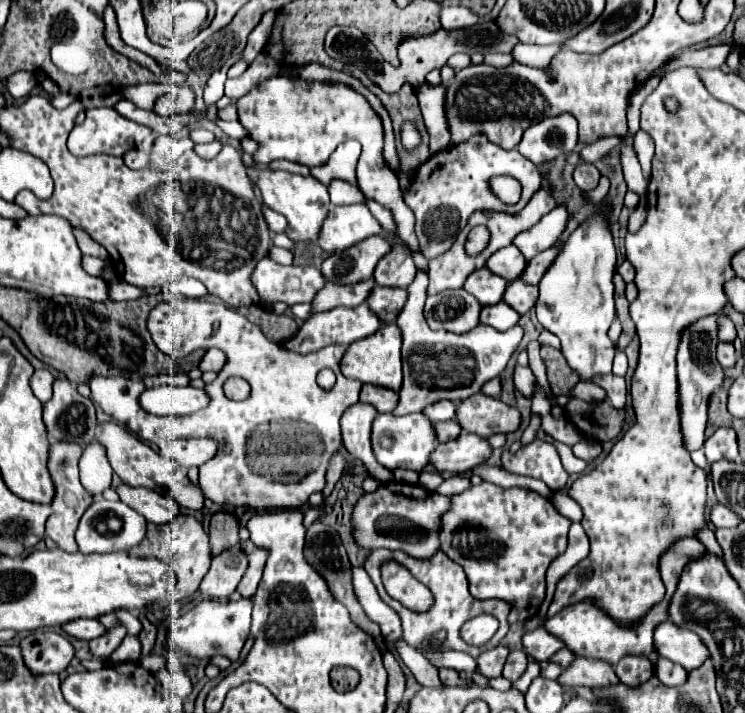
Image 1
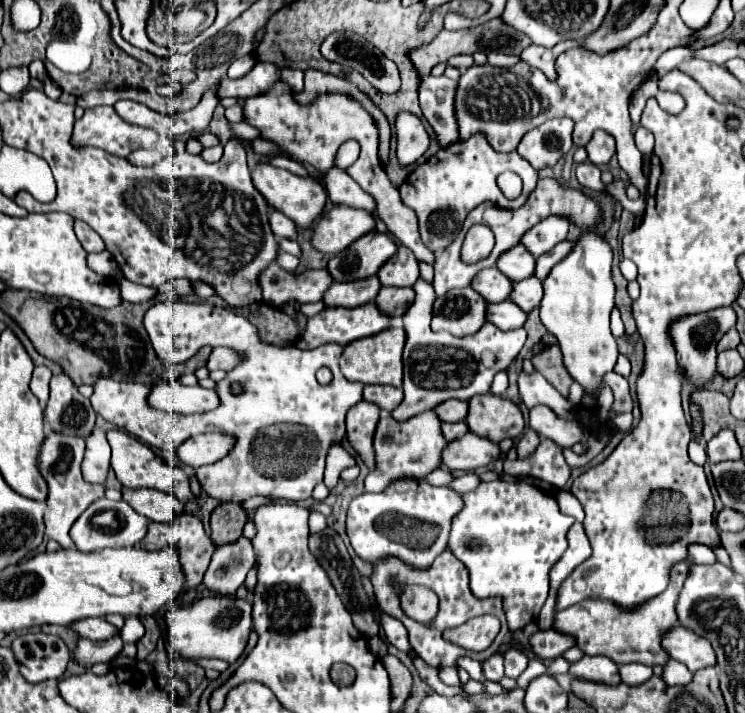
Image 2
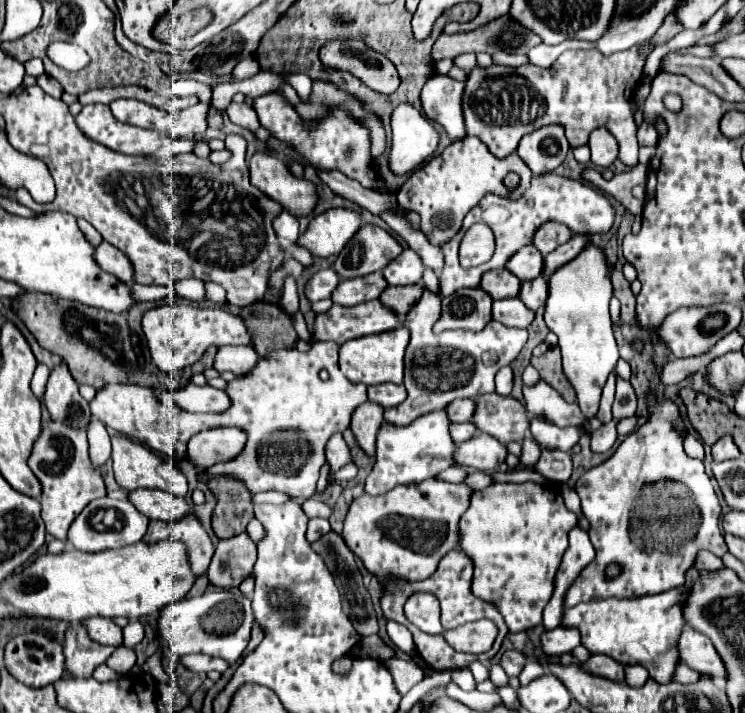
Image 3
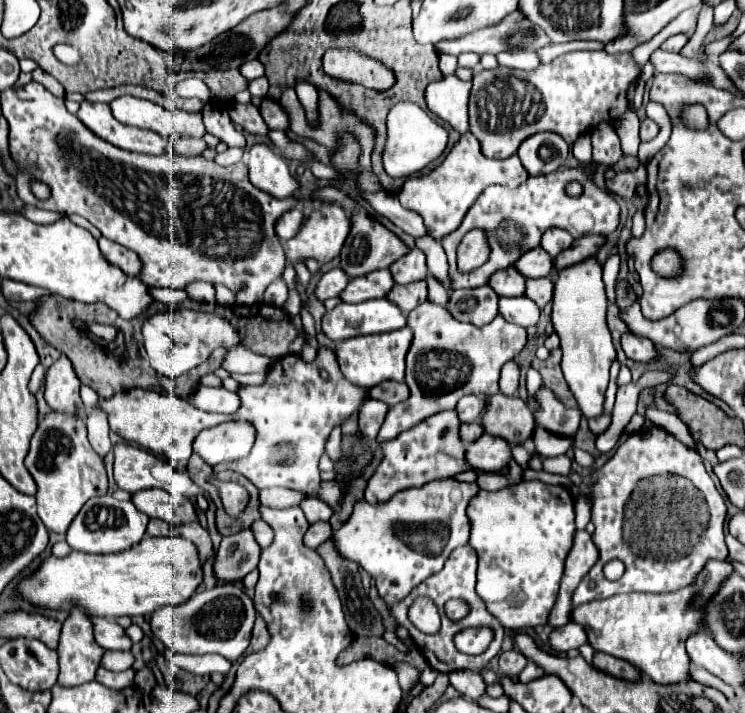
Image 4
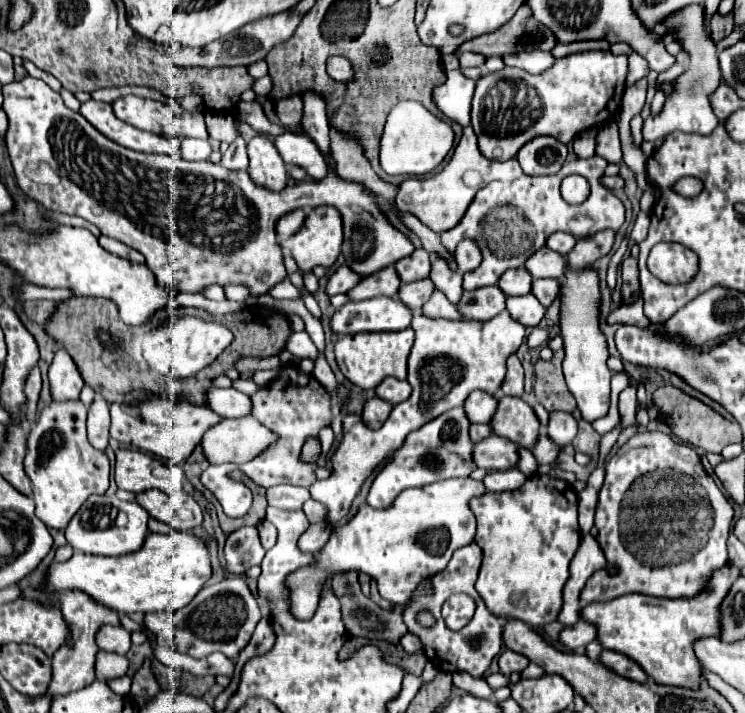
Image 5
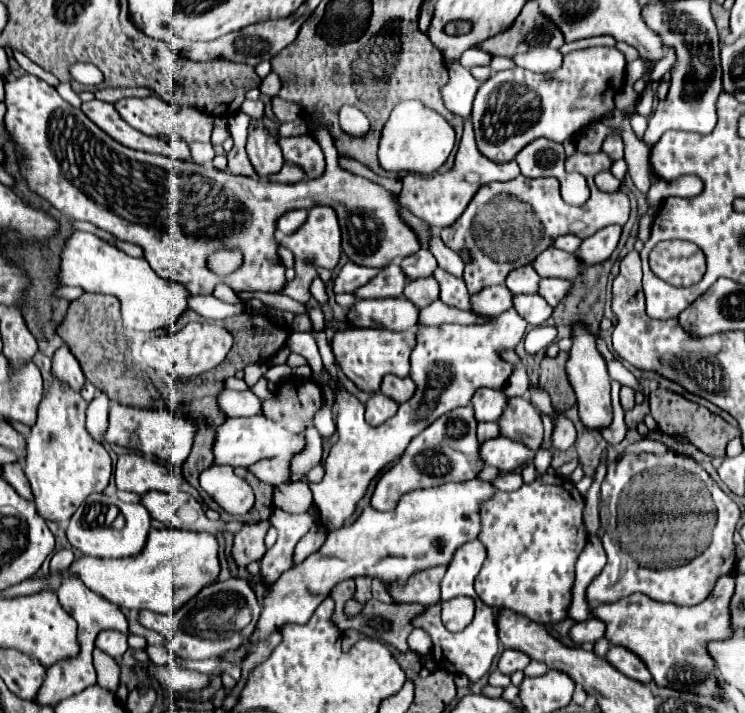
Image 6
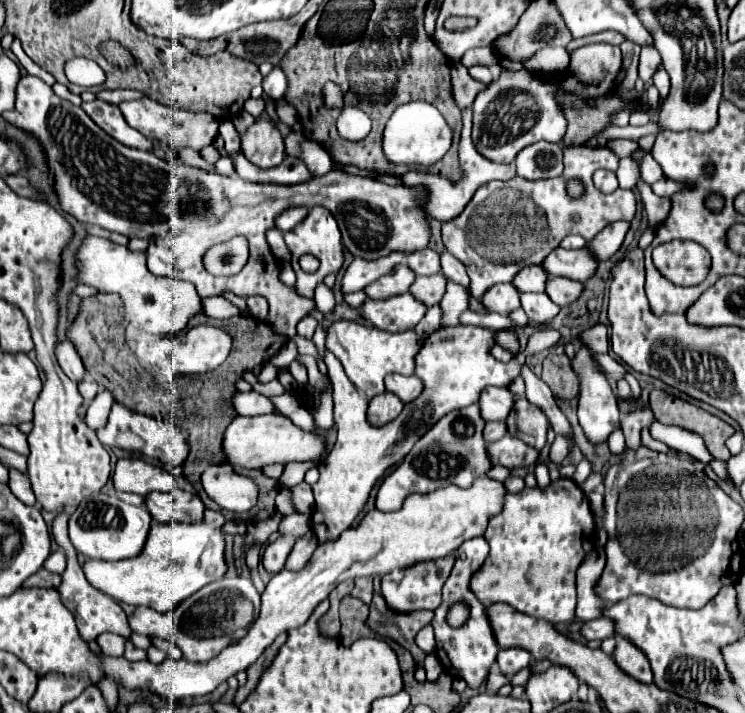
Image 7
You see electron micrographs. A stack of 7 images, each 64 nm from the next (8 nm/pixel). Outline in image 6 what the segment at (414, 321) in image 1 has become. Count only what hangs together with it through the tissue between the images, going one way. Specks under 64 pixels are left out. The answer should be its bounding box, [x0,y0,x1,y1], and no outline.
[310,310,526,530]

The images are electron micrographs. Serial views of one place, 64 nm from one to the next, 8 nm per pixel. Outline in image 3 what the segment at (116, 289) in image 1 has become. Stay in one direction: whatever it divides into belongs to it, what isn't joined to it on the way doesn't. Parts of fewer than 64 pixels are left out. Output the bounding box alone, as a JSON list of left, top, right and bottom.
[126,282,174,302]

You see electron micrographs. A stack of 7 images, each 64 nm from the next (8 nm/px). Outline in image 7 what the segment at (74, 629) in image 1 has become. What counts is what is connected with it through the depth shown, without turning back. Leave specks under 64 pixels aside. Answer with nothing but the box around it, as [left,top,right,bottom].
[96,632,126,656]

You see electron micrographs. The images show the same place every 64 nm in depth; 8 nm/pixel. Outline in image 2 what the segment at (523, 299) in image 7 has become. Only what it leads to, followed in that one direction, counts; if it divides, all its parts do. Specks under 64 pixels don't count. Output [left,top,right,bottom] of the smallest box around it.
[486,300,526,330]

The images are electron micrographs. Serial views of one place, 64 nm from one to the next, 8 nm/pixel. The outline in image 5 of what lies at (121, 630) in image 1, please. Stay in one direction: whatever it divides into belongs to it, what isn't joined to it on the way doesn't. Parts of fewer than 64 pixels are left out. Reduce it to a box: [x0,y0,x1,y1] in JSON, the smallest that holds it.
[48,590,121,696]

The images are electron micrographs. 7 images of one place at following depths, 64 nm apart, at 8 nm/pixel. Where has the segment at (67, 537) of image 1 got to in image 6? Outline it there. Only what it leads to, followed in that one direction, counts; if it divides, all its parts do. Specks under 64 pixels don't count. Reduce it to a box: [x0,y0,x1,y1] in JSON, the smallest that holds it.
[24,382,112,522]

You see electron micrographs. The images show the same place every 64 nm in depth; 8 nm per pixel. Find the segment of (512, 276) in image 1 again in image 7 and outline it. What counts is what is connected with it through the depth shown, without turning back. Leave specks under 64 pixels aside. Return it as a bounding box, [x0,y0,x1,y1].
[542,248,598,282]

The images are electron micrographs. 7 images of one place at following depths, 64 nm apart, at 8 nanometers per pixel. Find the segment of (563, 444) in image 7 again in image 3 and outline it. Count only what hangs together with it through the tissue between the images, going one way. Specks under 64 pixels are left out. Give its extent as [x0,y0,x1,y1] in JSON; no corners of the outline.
[522,380,584,426]

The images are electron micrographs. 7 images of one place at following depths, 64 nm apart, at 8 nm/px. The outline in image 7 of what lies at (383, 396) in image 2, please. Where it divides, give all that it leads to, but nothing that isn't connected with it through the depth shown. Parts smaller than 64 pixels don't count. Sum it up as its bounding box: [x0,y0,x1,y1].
[384,374,422,404]

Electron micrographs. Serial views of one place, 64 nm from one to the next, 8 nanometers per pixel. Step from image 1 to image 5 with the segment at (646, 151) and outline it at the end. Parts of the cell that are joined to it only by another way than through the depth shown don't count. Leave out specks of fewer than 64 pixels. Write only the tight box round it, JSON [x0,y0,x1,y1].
[642,6,720,140]

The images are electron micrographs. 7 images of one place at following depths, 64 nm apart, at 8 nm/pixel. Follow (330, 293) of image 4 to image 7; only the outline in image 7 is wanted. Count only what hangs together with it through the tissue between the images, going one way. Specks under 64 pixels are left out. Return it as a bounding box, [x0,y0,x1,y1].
[340,254,404,294]

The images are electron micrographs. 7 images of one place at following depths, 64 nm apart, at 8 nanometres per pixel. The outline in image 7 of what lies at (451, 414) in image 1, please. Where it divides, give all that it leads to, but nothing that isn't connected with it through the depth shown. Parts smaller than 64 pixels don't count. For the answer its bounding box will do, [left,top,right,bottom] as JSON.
[480,386,514,420]

